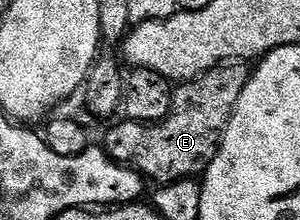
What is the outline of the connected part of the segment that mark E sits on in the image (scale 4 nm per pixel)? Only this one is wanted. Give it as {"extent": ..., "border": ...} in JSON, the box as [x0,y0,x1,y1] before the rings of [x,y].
{"extent":[105,63,250,185],"border":[[[222,63],[195,79],[180,82],[172,90],[170,111],[165,118],[152,124],[121,119],[105,133],[105,152],[112,161],[134,169],[157,185],[188,181],[204,174],[219,151],[221,136],[250,72],[250,66],[245,63]]]}

